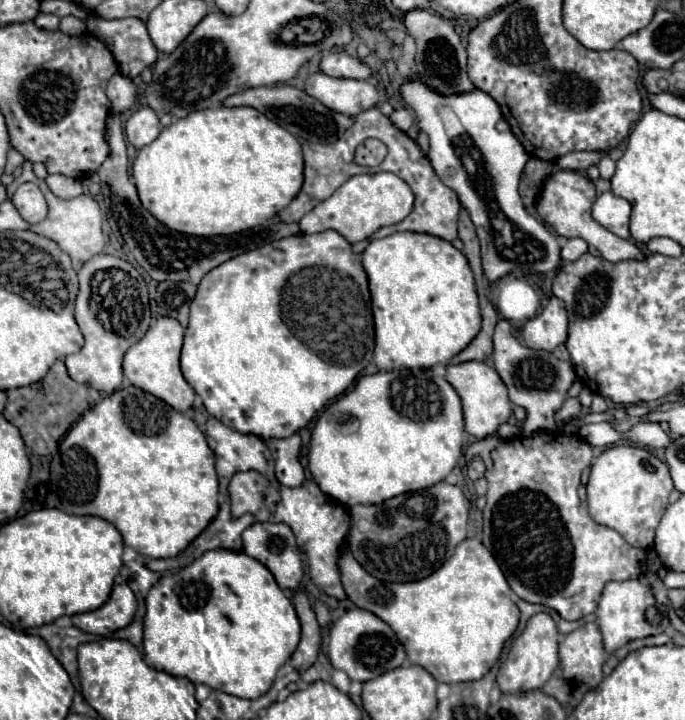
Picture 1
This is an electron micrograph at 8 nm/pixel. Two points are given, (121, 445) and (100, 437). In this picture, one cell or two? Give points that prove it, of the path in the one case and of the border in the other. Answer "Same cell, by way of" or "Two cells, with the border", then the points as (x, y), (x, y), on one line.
Same cell, by way of (111, 438)

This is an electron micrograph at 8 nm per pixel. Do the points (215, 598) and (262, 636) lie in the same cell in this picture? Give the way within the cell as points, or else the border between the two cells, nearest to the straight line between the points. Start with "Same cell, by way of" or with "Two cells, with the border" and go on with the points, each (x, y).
Same cell, by way of (240, 613), (266, 624)

